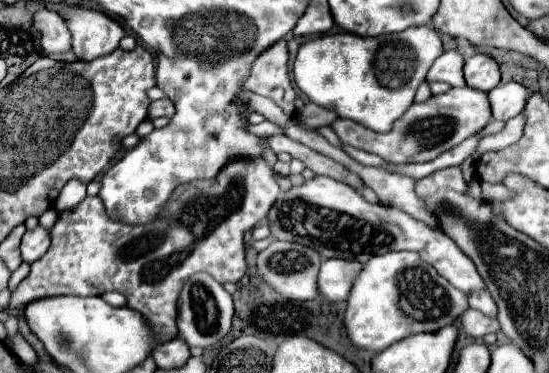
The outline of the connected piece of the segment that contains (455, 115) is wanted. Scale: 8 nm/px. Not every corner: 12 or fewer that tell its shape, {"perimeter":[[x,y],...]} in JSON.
{"perimeter":[[487,93],[413,103],[389,133],[337,119],[345,145],[391,163],[431,161],[491,121]]}

